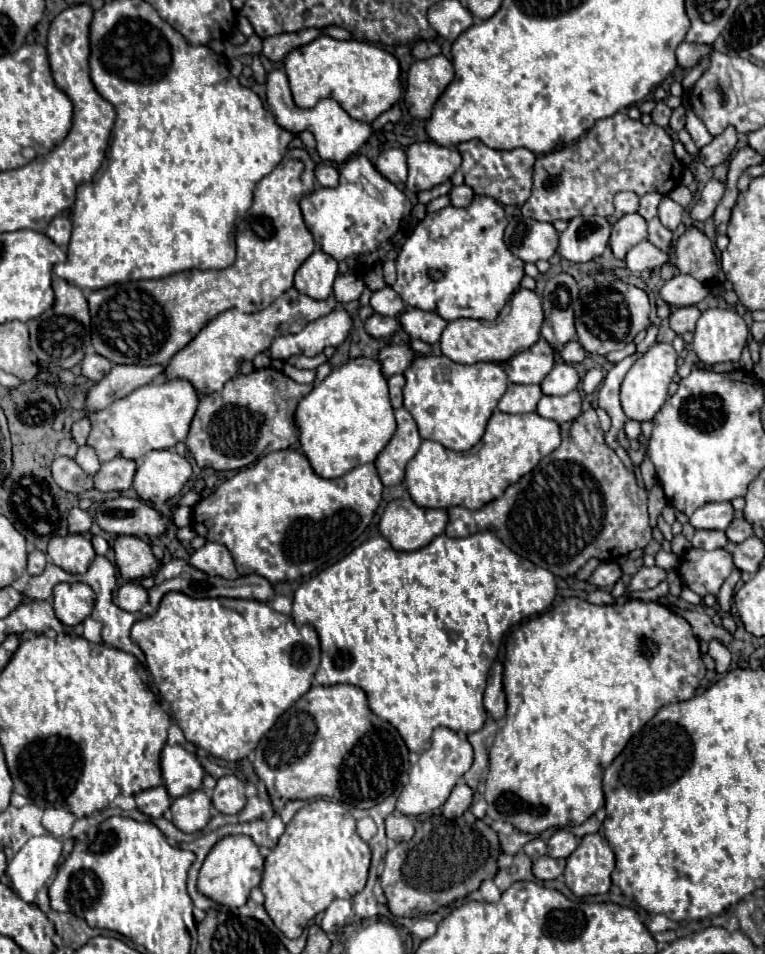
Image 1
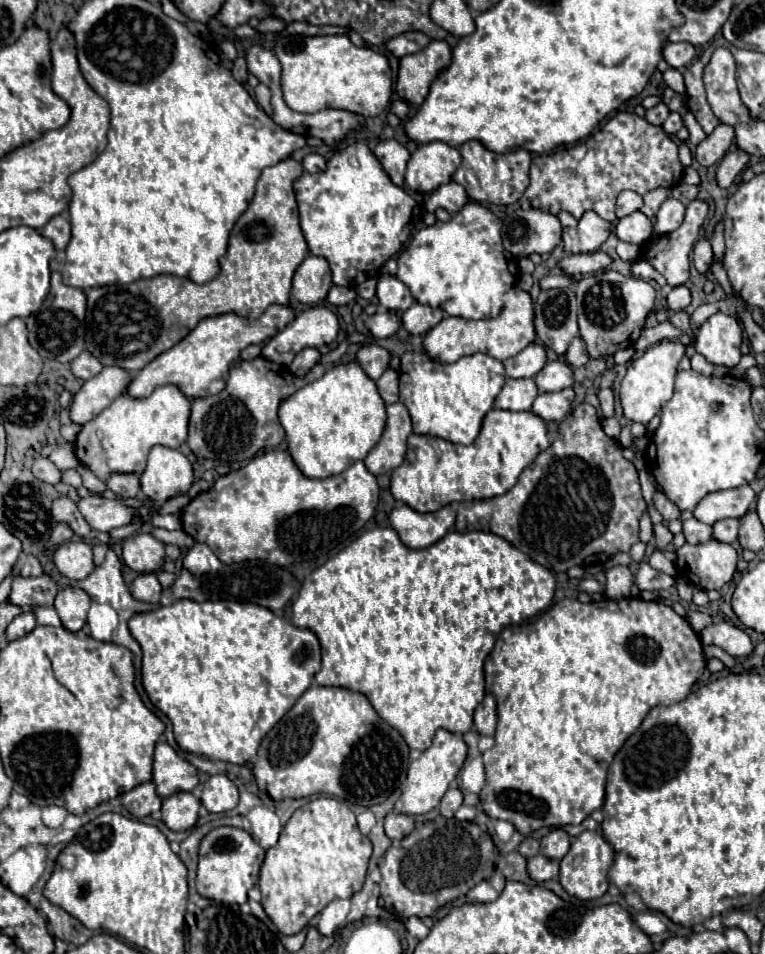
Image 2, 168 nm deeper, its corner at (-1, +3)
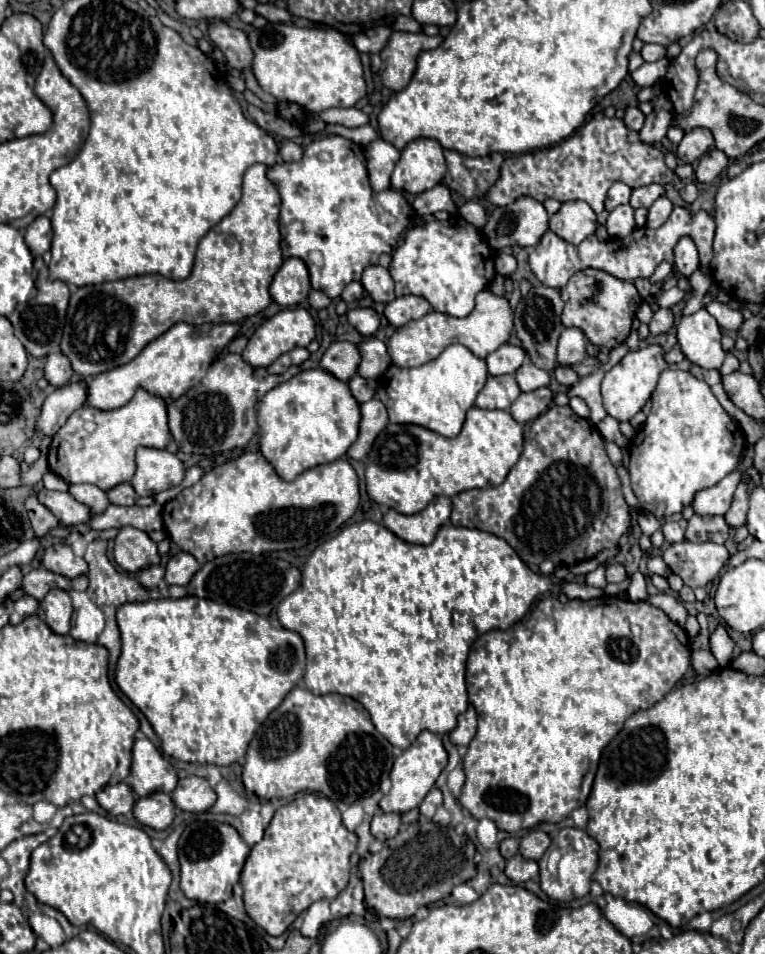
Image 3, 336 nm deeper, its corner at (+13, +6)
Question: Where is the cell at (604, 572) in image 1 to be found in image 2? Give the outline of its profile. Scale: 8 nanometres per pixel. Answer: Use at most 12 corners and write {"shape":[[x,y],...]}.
{"shape":[[628,567],[606,569],[606,597],[630,597]]}

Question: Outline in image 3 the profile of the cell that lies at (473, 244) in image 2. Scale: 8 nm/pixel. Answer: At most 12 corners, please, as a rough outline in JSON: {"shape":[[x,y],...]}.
{"shape":[[434,220],[392,254],[396,296],[464,318],[494,278],[472,224]]}

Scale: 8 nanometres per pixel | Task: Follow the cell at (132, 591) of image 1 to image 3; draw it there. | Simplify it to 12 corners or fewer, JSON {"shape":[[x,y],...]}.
{"shape":[[148,566],[138,574],[144,588],[156,588],[164,566]]}

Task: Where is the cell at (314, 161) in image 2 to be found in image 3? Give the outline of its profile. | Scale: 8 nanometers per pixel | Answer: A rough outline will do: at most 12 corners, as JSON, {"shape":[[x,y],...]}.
{"shape":[[284,142],[278,150],[284,162],[298,162],[302,148],[296,142]]}

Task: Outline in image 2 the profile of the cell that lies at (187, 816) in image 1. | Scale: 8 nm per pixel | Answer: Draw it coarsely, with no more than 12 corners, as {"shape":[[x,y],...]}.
{"shape":[[192,793],[162,803],[162,821],[186,831],[198,821],[202,803]]}

